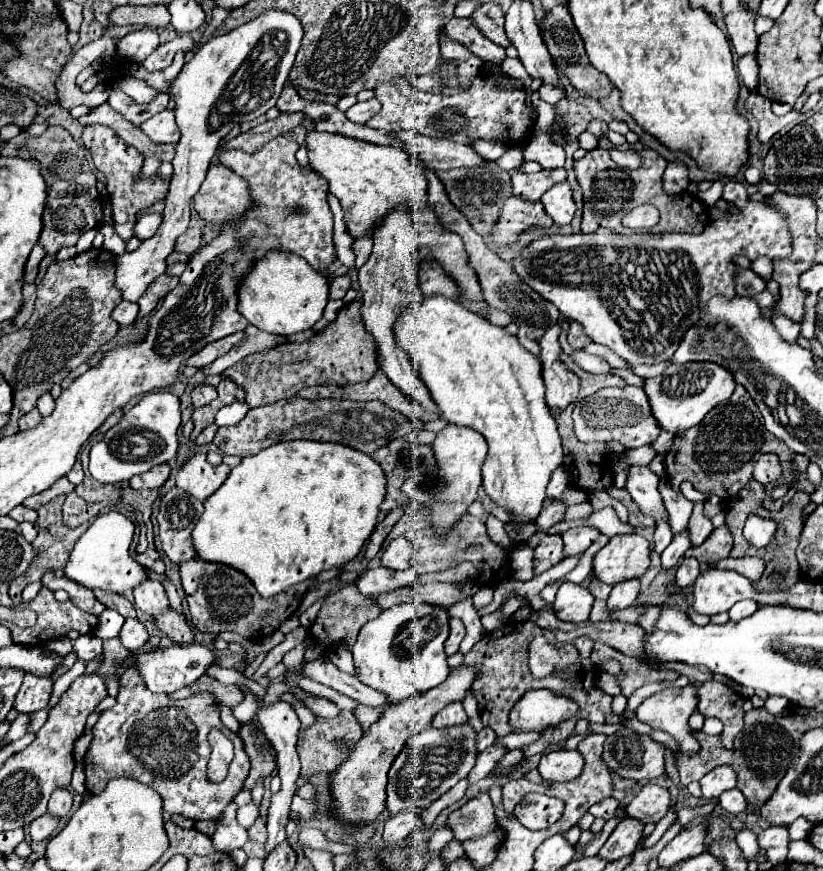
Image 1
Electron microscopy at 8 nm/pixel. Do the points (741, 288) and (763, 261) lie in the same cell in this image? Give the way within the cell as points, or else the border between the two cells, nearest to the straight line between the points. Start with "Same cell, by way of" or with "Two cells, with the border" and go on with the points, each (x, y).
Two cells, with the border (751, 269), (758, 276), (760, 276), (760, 278), (763, 278), (765, 281), (767, 281)

